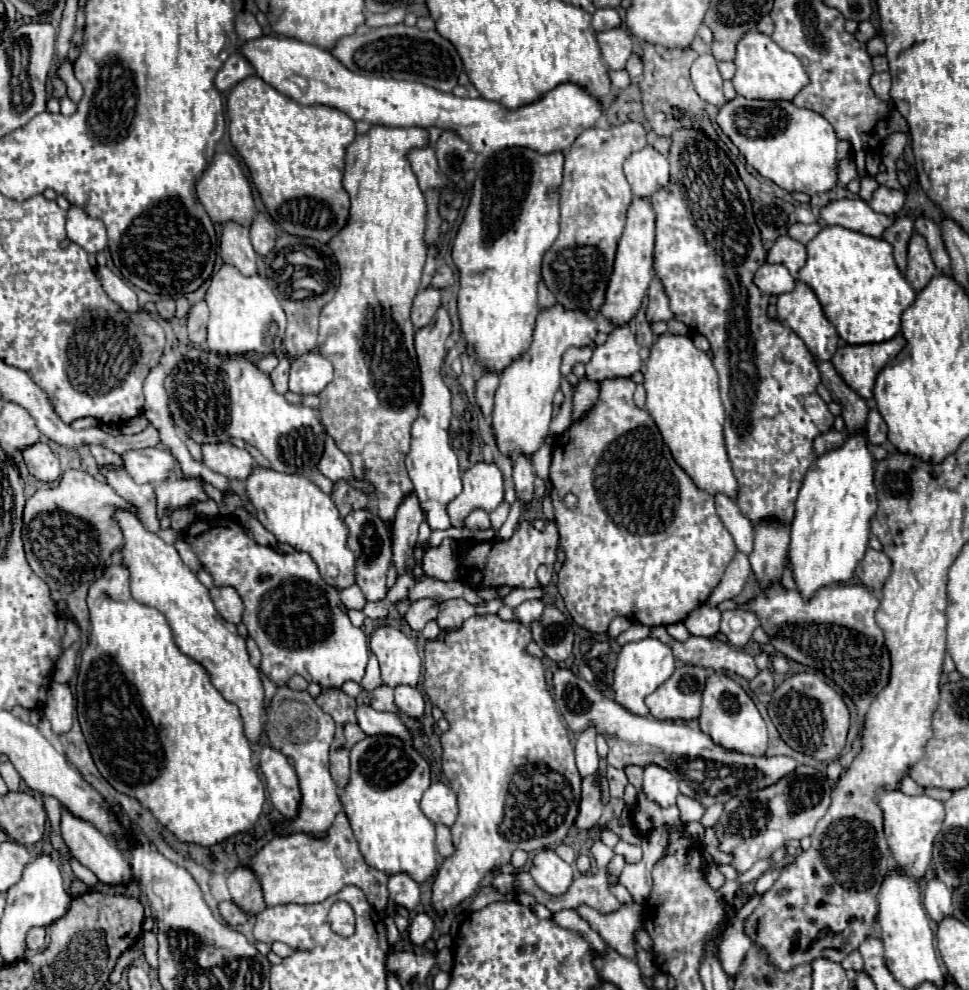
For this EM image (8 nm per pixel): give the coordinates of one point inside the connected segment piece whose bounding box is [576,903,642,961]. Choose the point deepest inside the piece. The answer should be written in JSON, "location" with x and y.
{"location":[617,928]}

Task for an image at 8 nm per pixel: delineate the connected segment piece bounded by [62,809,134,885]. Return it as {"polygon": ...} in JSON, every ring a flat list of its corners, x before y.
{"polygon":[[62,809,62,839,66,841,70,853,84,867,88,867,98,877,100,883,104,883,104,885,130,885,134,881,132,867,130,867,126,855,116,847,116,843,112,843,110,839,106,839,88,821,82,821,82,819,76,819,74,815,70,815,66,809]]}

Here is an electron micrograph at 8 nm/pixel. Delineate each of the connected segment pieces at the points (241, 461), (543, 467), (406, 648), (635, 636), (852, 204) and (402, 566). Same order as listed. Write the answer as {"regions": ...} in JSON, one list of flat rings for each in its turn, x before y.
{"regions":[[[218,443,218,445,202,445,204,453,204,465,212,469,214,473,226,475,228,479,248,479,250,473,258,467,254,457,238,449,230,443]],[[542,445,540,451,536,451,536,455,532,457,536,475,542,481,548,481,548,467,550,467,550,459,552,459,552,447,550,445]],[[378,627,370,637,370,649,378,657,382,679,388,687,416,687,422,673,416,643,396,627]],[[632,623,628,631,624,631,624,633,620,633,620,635,616,637,616,643,622,647,622,645,626,645,626,643,632,643,632,641,640,641,640,639,648,637,648,633,650,633,650,629,648,629,646,625,640,625,640,623]],[[840,199,826,205,820,211,820,217,826,225,840,225,850,231,882,239,884,231,894,223,894,217,874,213,862,199]],[[408,493,400,503,396,517,394,517,394,563,398,573,414,569,414,543,418,539,418,525,422,523,422,509,416,493]]]}

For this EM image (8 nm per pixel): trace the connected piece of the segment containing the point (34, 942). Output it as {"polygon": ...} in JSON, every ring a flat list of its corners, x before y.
{"polygon":[[36,927,36,929,32,929,32,931,28,933,28,939,26,939,28,949,38,951,38,949,42,949,42,947,44,947,44,943,46,943,46,933,44,933,44,927]]}

